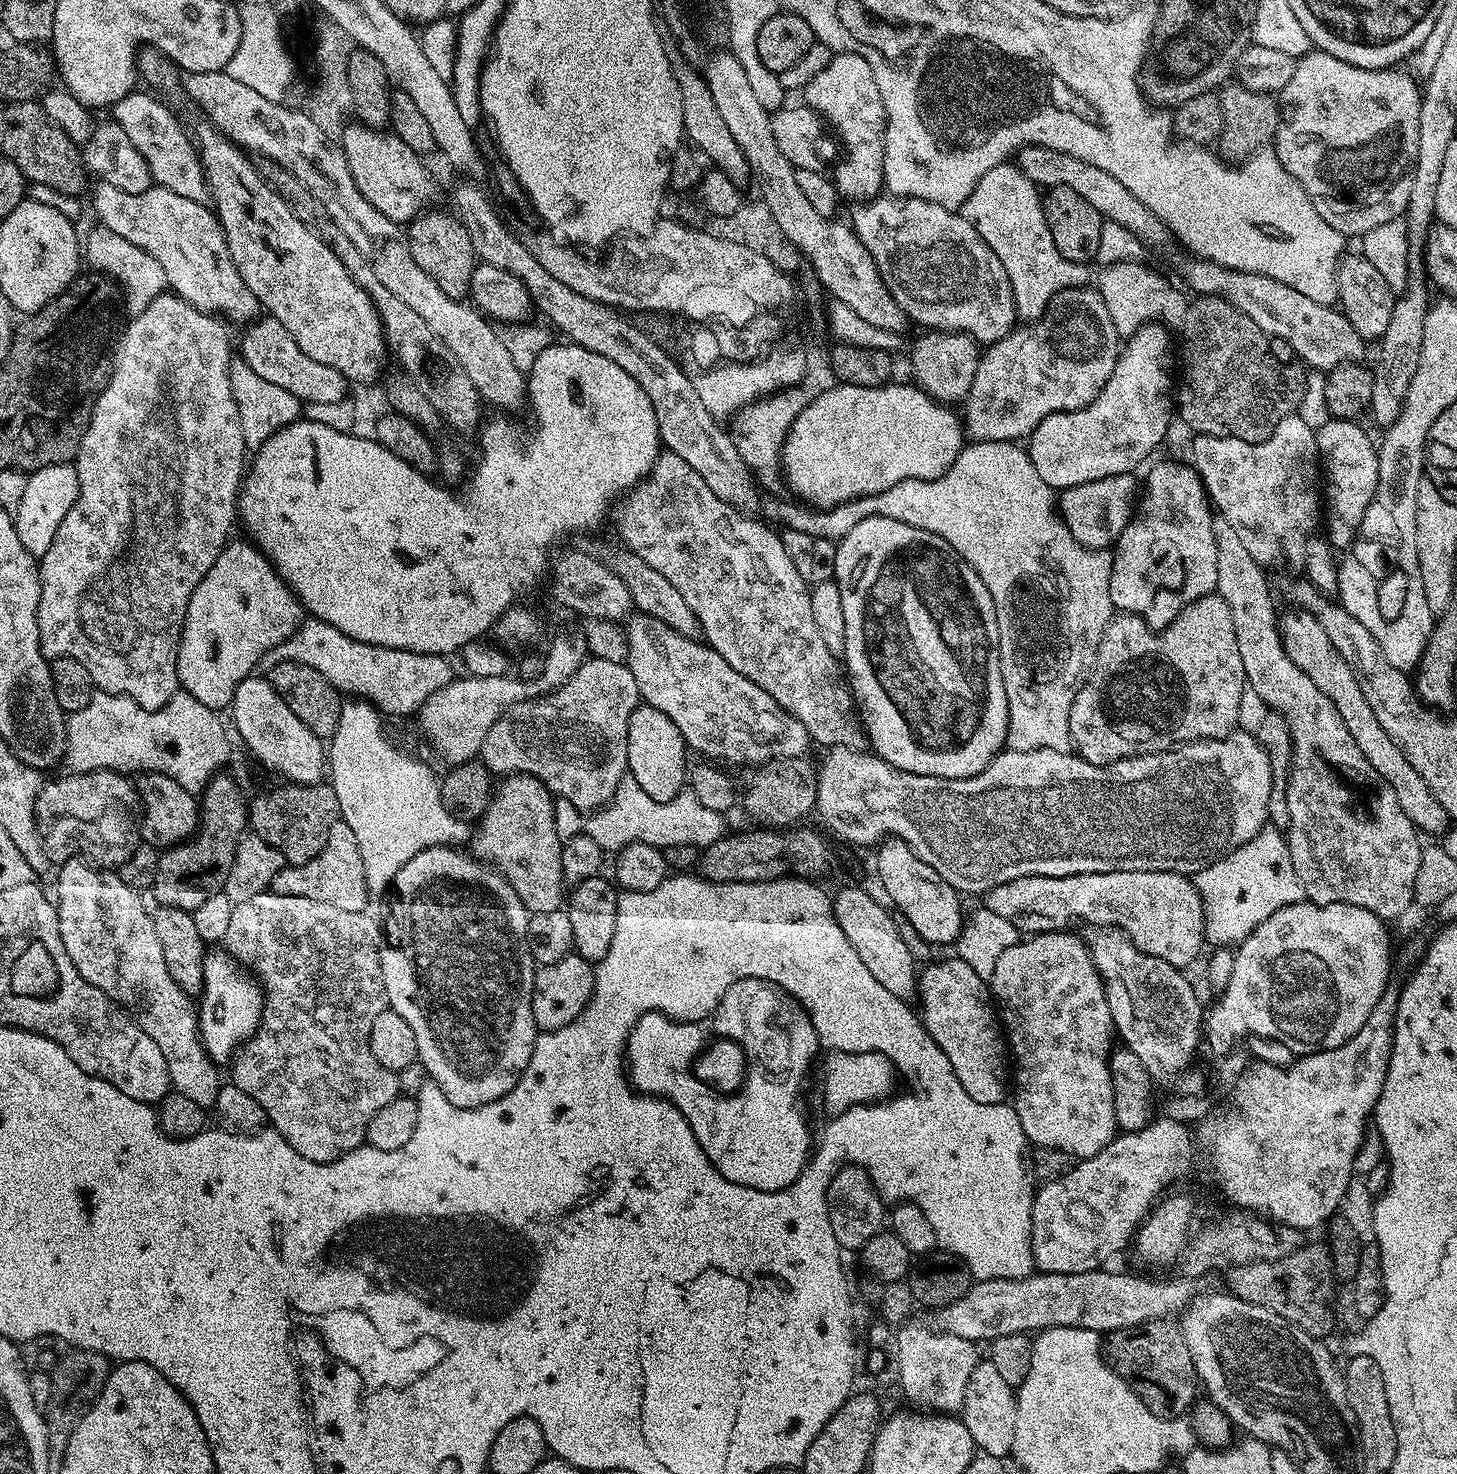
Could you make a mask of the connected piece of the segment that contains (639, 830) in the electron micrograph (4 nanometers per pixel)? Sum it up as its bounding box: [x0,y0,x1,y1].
[592,774,726,846]

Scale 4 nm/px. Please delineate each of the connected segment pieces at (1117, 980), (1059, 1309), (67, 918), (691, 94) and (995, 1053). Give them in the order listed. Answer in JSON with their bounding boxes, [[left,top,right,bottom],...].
[[1082,926,1202,1082],[935,1271,1193,1342],[54,858,222,1110],[657,20,751,186],[918,959,1010,1104]]

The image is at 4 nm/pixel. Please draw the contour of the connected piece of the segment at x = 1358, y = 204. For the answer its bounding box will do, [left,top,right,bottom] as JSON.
[1274,50,1422,238]

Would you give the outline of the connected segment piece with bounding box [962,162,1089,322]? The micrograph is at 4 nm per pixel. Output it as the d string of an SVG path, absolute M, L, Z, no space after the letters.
M1005 162L982 174L978 186L966 198L962 214L978 230L986 246L998 254L998 262L1002 262L1010 278L1016 314L1021 321L1039 320L1054 294L1089 283L1085 265L1058 254L1058 246L1050 238L1050 226L1046 226L1041 189L1015 163Z

